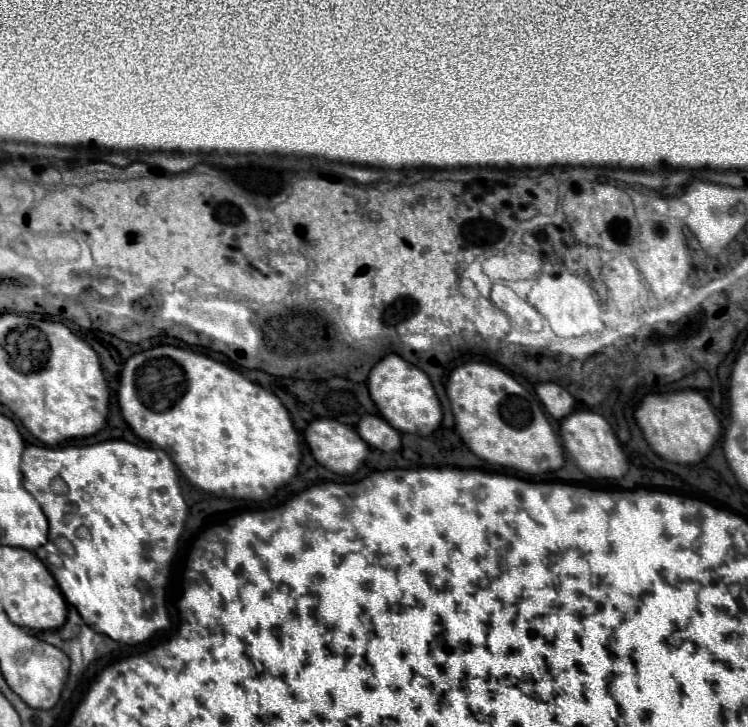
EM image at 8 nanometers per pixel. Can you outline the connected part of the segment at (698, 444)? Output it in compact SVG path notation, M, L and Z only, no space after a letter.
M681 390L673 394L649 394L639 404L635 418L653 452L675 464L701 462L711 452L713 444L721 434L721 424L713 414L711 404L697 390Z

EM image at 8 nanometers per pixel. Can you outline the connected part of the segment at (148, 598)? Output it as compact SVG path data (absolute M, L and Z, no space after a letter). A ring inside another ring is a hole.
M107 440L107 442L99 442L99 444L93 444L93 446L85 446L85 448L63 448L63 450L53 450L53 448L45 448L45 446L27 445L25 452L23 452L21 472L23 474L23 484L25 488L35 496L35 500L41 504L47 520L49 520L49 544L55 546L55 550L51 550L49 546L47 548L41 548L37 550L37 554L45 560L45 554L47 552L55 552L57 556L61 556L63 560L63 568L55 568L49 564L65 600L75 606L81 614L81 618L85 620L85 624L99 632L99 634L105 634L109 636L111 640L117 640L117 642L123 642L123 644L141 644L145 642L147 638L151 638L151 634L155 630L163 630L169 626L169 614L167 614L167 608L165 608L165 586L167 586L167 576L169 576L169 568L171 568L171 558L175 556L175 550L177 550L177 542L179 542L179 536L183 532L183 526L185 526L185 518L187 518L187 504L181 496L181 488L179 488L179 478L177 478L177 470L175 470L175 464L171 462L171 458L159 450L159 448L141 448L141 446L135 446L135 444L129 444L125 440ZM55 480L61 480L65 484L65 490L63 492L55 492L53 490L53 482ZM59 542L69 542L71 544L71 552L63 552ZM139 582L147 582L151 588L147 590L139 590L137 584Z

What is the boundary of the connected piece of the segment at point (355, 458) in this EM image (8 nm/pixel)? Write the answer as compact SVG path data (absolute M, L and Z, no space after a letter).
M331 418L313 420L305 430L313 458L335 474L355 474L369 454L369 446L355 428Z

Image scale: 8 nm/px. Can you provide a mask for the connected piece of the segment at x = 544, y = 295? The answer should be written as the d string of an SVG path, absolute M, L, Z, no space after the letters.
M561 268L559 272L553 272L553 274L541 274L529 292L529 302L547 318L551 330L561 338L573 338L573 336L583 336L587 332L599 332L605 326L601 320L603 306L595 290L583 276L573 274L567 268Z

